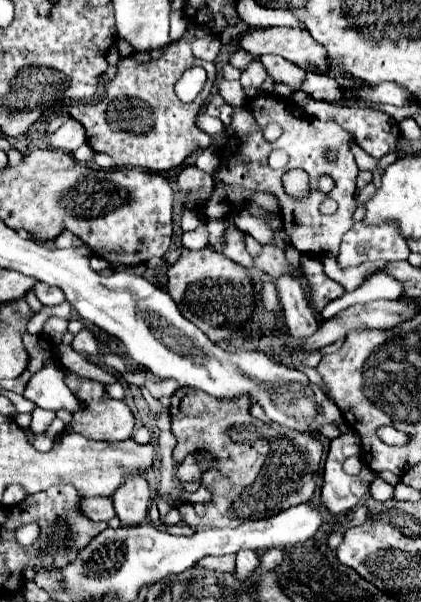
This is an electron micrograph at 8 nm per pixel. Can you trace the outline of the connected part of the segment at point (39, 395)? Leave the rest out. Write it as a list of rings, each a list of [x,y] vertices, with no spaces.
[[[55,361],[45,363],[45,367],[29,379],[23,397],[33,401],[37,407],[49,411],[59,411],[59,409],[65,409],[69,413],[85,411],[85,403],[81,403],[65,385],[63,369]]]

